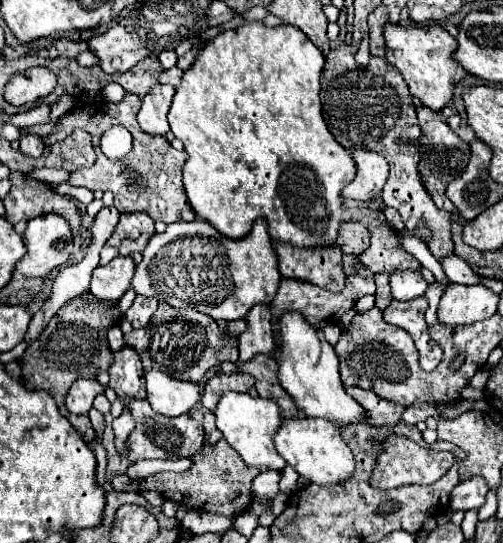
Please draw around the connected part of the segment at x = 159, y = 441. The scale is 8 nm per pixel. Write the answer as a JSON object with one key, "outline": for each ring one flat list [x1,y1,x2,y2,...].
{"outline":[[116,399,112,403,112,411,106,413,106,431,102,435,102,443,108,451,108,465,106,465,106,481,112,483,112,479,116,475,124,475,126,469,140,461,140,459,180,459,180,457,192,457,194,453,198,453,198,449,202,449,204,445,204,429,202,425,192,419,190,415,182,415,182,417,162,417,158,413,154,413,150,409,150,403,148,401,130,401,130,411,136,419,136,429,132,431,132,435,128,437,128,447,130,447,130,453,128,457,120,457,114,449,114,433,112,433,112,419,120,415,124,403,120,399]]}

